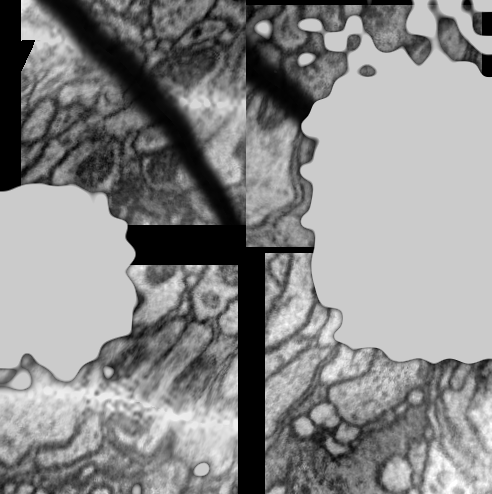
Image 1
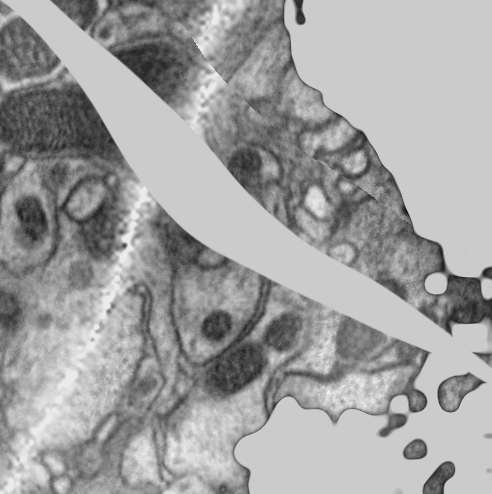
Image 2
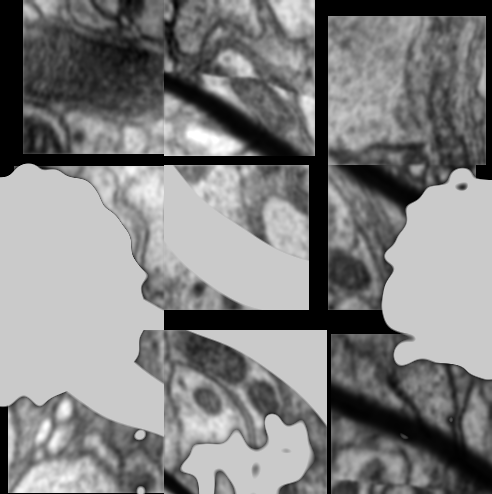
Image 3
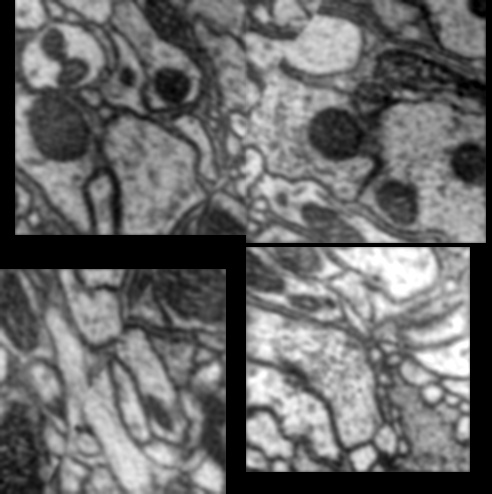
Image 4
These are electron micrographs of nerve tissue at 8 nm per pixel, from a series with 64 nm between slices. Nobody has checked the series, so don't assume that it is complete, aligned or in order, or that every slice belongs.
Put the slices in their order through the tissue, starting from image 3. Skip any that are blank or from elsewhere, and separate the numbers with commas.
3, 2, 1, 4

